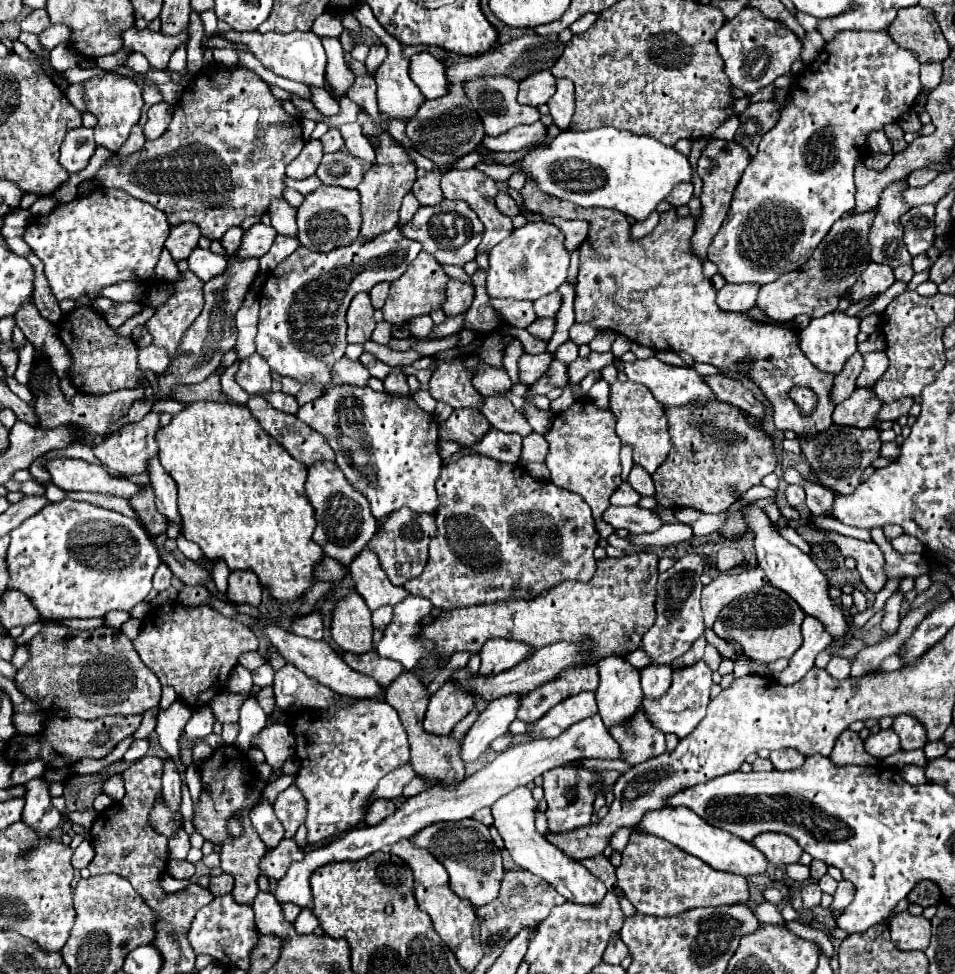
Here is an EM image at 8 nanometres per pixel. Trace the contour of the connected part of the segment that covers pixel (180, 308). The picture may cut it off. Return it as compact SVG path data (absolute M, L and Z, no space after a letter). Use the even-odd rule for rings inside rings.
M192 271L180 273L180 279L174 281L172 285L174 285L174 291L168 297L168 301L164 305L160 305L156 309L156 313L144 323L144 329L148 331L148 335L152 335L152 345L166 349L170 361L180 355L180 341L184 337L184 331L194 323L194 319L200 315L204 306L204 297L202 297L204 281L198 279Z

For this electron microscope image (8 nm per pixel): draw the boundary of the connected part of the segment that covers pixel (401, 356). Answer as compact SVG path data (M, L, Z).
M368 341L364 345L364 349L368 353L372 353L374 357L378 357L380 361L388 363L388 365L410 365L410 361L414 361L418 357L416 351L406 351L406 353L400 353L400 351L392 351L388 349L388 345L378 345L374 341Z

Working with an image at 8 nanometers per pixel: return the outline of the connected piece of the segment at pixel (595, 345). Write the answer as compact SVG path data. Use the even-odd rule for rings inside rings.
M598 331L598 335L590 341L590 349L592 351L607 352L611 349L613 342L617 338L617 333L613 331Z

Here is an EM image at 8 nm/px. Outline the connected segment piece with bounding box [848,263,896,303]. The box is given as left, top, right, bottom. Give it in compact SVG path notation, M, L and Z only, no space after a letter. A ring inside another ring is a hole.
M870 263L868 269L860 275L860 281L852 289L848 289L848 293L852 291L852 301L858 303L860 299L864 299L868 295L883 293L895 281L893 269L888 267L888 265Z

